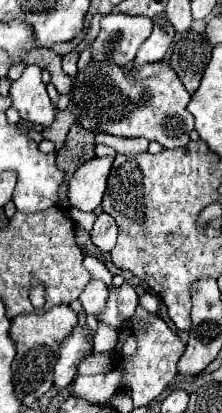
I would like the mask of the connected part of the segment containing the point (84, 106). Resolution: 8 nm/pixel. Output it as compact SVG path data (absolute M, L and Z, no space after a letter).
M89 63L83 71L75 75L71 89L73 113L81 127L97 133L117 135L117 137L145 137L147 141L159 141L165 149L183 147L189 141L189 133L193 131L193 115L187 111L187 103L191 95L185 91L177 73L169 67L169 63L145 63L137 69L113 67L113 63Z

